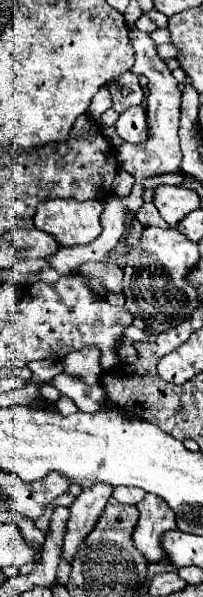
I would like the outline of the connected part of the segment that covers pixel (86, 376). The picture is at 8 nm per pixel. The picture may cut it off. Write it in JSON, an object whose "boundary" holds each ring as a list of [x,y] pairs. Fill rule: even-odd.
{"boundary":[[[85,347],[81,351],[69,353],[63,357],[63,369],[65,373],[71,373],[75,379],[81,379],[85,385],[95,385],[101,375],[101,365],[99,365],[99,355],[101,351],[95,347]]]}

